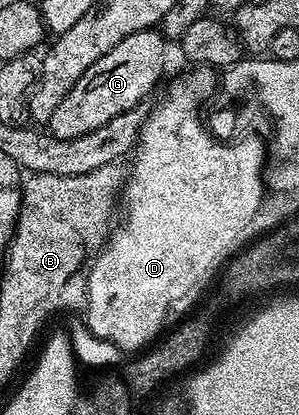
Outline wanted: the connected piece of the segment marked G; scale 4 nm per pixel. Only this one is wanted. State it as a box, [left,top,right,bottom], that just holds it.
[47,31,165,140]

